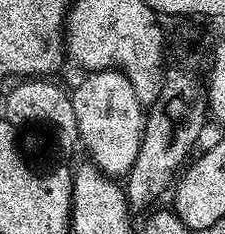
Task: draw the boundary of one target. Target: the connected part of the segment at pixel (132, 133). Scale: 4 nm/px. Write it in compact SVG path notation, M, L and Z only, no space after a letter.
M96 70L85 77L70 94L72 112L76 112L78 142L86 145L89 161L102 173L115 180L125 179L136 164L145 132L147 115L143 104L136 96L136 88L132 88L132 80L118 70Z

